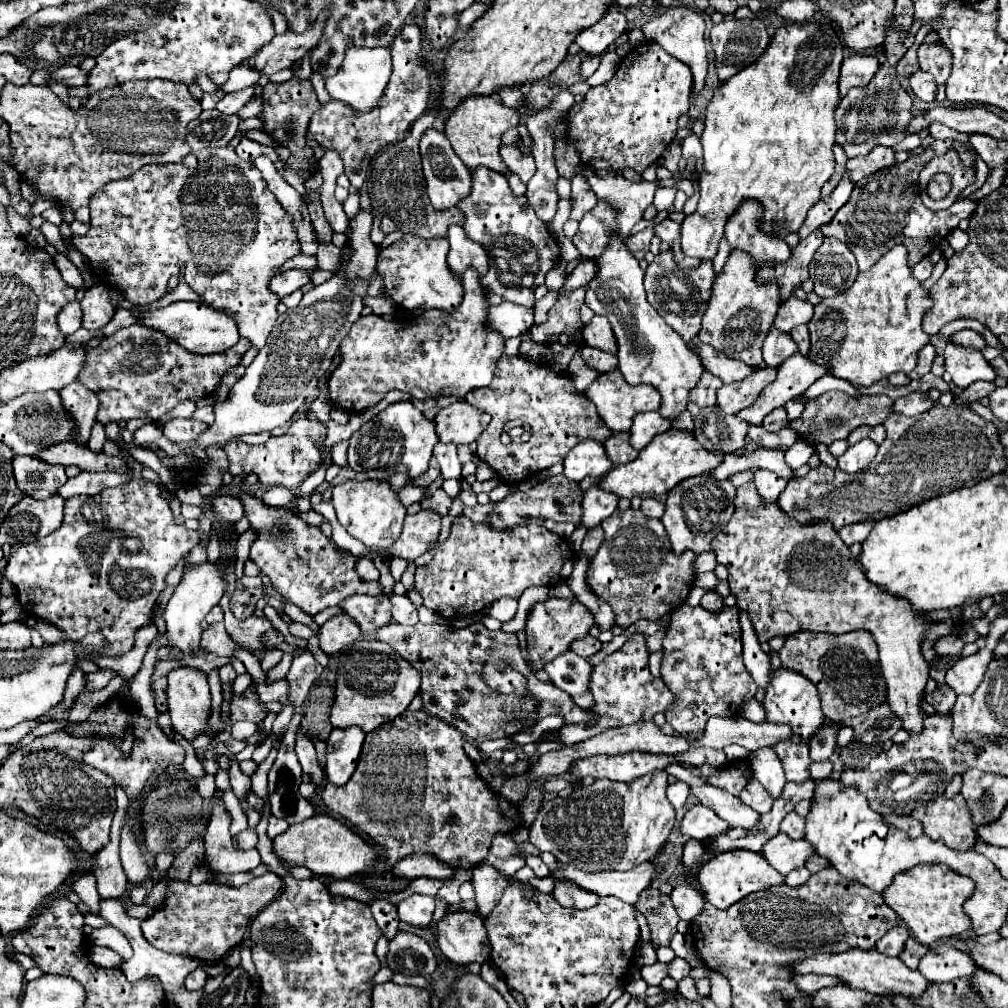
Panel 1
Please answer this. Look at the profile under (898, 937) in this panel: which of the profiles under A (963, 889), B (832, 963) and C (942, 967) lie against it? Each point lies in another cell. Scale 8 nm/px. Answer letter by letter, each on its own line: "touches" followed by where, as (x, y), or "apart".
A: touches (906, 926)
B: touches (883, 953)
C: apart

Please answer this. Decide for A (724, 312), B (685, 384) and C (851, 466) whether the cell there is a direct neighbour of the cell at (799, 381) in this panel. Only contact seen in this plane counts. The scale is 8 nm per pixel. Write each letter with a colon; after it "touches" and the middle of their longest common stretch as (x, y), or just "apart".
A: apart
B: apart
C: apart

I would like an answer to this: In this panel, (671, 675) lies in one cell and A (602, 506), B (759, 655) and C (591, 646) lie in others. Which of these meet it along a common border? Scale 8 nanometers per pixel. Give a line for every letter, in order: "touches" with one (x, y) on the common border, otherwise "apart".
A: apart
B: touches (741, 651)
C: apart

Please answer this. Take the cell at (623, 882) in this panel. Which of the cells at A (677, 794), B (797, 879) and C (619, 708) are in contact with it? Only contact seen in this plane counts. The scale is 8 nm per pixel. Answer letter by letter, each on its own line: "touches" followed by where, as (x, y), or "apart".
A: apart
B: apart
C: apart

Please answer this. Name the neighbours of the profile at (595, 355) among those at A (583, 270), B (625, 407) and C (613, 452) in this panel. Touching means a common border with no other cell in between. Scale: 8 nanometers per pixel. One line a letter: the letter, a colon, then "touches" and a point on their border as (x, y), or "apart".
A: apart
B: touches (607, 371)
C: apart

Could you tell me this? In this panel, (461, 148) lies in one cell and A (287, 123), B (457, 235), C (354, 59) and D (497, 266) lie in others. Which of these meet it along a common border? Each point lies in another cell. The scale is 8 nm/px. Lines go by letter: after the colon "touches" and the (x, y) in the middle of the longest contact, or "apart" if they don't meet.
A: apart
B: apart
C: apart
D: touches (500, 174)

